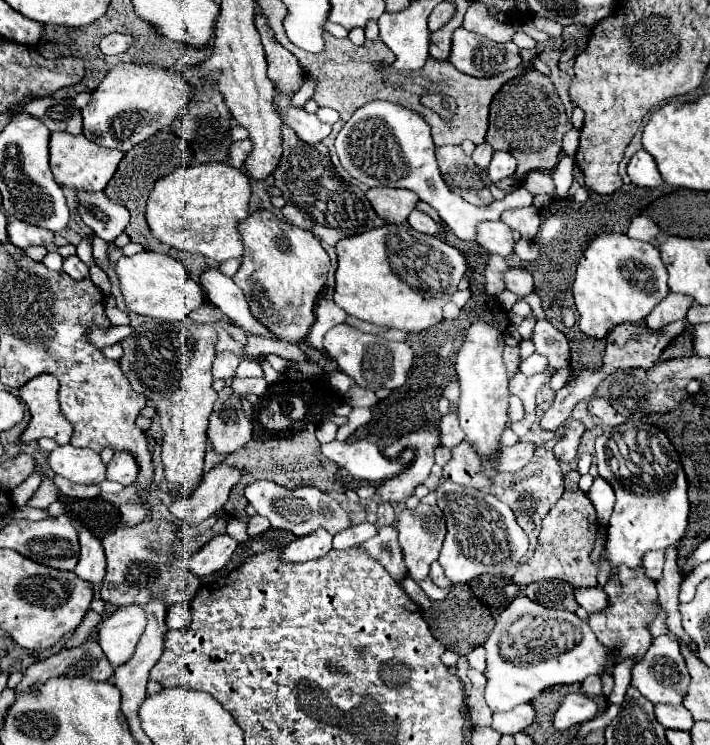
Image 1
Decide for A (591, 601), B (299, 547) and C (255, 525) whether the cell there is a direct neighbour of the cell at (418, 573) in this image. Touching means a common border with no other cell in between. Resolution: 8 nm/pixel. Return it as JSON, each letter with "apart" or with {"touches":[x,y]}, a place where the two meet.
{"A":"apart","B":"apart","C":"apart"}

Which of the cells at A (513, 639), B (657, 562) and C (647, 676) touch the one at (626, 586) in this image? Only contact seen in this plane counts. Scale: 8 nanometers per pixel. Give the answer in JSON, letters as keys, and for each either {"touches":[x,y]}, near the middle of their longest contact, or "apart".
{"A":{"touches":[601,643]},"B":{"touches":[647,575]},"C":{"touches":[646,652]}}

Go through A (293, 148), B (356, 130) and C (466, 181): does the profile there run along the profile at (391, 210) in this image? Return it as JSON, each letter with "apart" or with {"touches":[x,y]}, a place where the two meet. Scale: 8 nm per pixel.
{"A":{"touches":[373,208]},"B":{"touches":[398,187]},"C":"apart"}

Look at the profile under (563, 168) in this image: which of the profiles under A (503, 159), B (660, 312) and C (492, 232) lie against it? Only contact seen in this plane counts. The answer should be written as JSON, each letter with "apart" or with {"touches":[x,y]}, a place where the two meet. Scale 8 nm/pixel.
{"A":"apart","B":"apart","C":"apart"}

